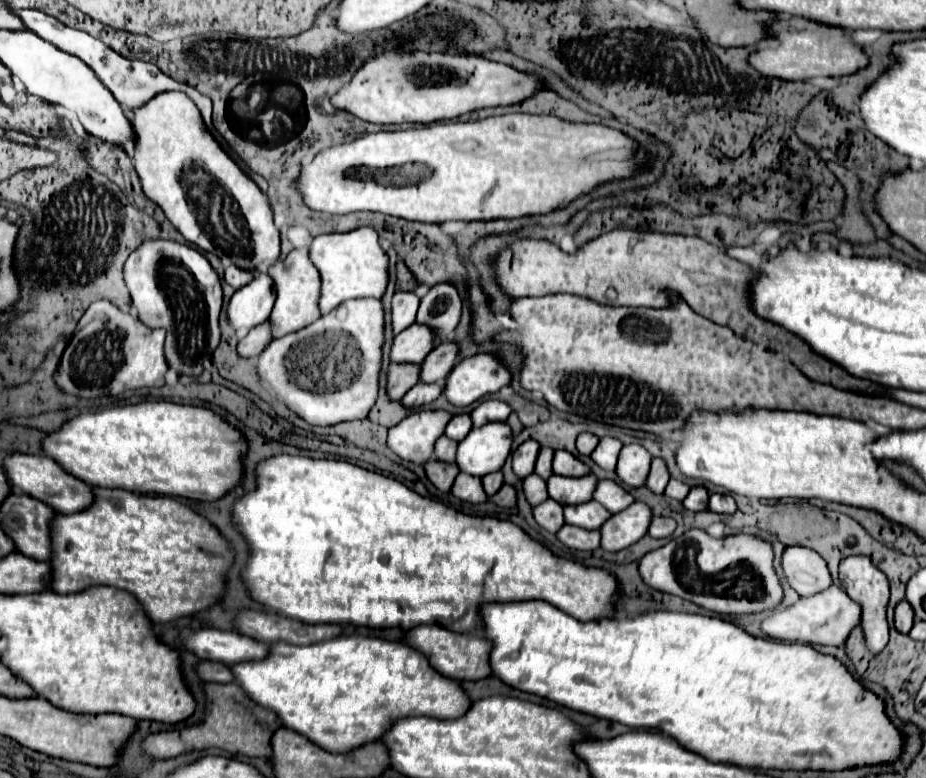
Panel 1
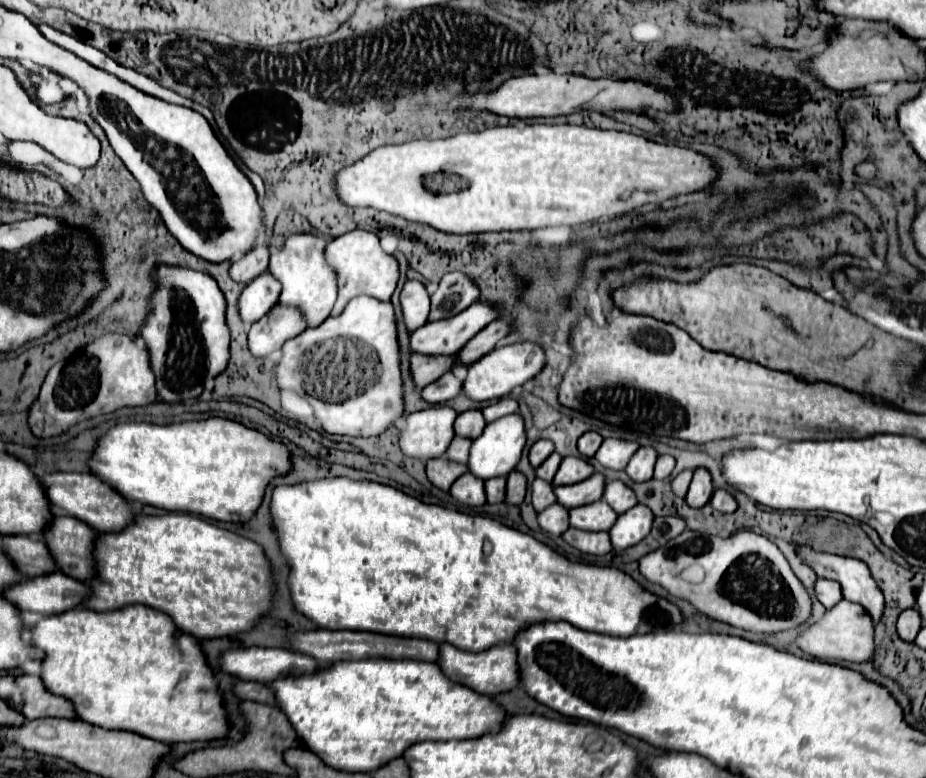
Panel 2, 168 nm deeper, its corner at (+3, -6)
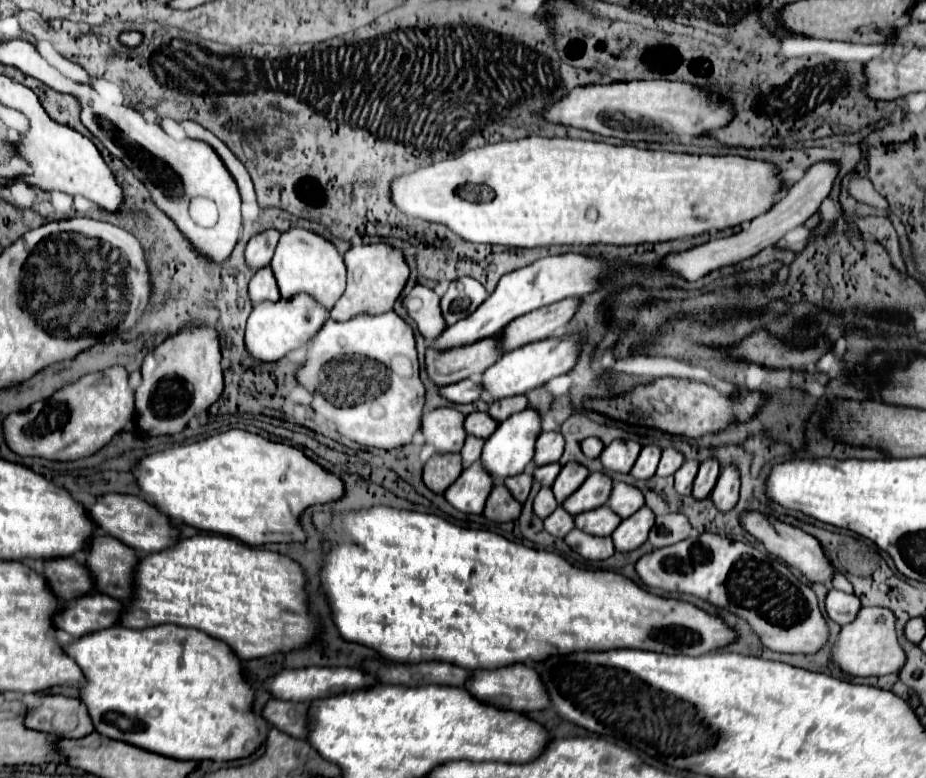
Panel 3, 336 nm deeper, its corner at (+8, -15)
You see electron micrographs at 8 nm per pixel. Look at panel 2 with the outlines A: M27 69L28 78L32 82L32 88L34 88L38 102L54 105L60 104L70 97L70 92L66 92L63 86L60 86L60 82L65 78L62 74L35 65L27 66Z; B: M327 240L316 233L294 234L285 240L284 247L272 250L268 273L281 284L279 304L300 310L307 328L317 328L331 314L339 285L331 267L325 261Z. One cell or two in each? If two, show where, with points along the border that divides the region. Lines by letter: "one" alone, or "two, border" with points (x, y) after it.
A: one
B: one

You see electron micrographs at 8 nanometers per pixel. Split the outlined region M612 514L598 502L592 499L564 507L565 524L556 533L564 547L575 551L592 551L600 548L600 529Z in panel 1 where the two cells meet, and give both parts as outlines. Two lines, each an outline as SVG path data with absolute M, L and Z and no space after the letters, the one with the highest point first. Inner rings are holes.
M595 499L564 507L566 524L585 530L600 530L611 516L611 512Z
M566 523L557 531L556 536L564 547L575 551L592 551L600 548L601 544L600 530L585 530Z

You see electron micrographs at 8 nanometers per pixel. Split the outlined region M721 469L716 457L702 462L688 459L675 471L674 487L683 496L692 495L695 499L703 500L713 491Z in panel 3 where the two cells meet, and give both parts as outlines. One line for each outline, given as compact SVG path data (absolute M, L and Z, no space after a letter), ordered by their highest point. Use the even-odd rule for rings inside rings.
M710 457L706 461L700 462L693 484L692 497L703 500L705 497L710 496L713 487L717 484L721 469L716 457Z
M694 459L686 460L677 471L675 471L675 489L683 496L692 495L693 484L697 476L700 461Z

